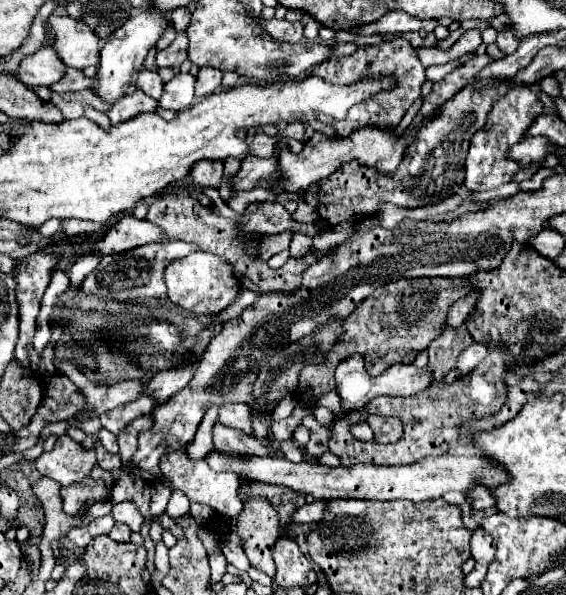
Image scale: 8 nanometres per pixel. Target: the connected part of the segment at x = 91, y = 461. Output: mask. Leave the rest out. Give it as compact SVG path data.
M67 434L62 435L51 451L44 451L35 460L35 468L41 475L53 478L61 486L81 482L89 476L91 468L97 464L95 452L84 450Z

